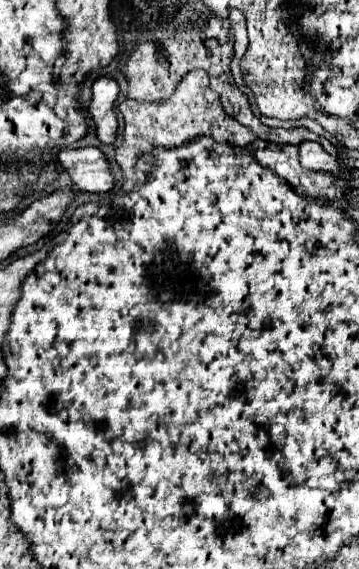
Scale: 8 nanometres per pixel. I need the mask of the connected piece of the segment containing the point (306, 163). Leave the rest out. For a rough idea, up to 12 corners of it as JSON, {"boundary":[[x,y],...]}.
{"boundary":[[317,142],[299,146],[299,162],[307,170],[343,172],[335,156]]}

